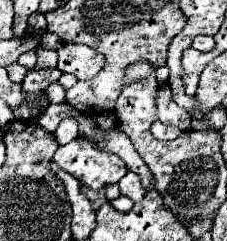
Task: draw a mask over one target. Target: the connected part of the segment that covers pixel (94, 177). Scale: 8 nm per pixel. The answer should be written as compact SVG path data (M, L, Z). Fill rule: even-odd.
M77 137L75 141L61 145L55 151L53 161L93 191L119 183L119 179L127 173L127 165L119 155L97 149L85 137Z

